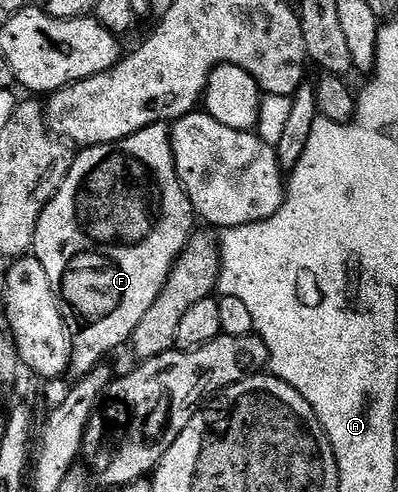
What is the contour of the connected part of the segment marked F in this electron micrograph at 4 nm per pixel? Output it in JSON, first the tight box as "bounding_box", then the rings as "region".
{"bounding_box":[32,123,195,376],"region":[[[156,123],[118,143],[76,152],[63,185],[39,217],[32,249],[43,269],[47,269],[69,331],[70,376],[91,373],[108,351],[130,342],[147,309],[167,285],[173,266],[195,231],[193,223],[195,212],[177,176],[171,131],[166,124]]]}

